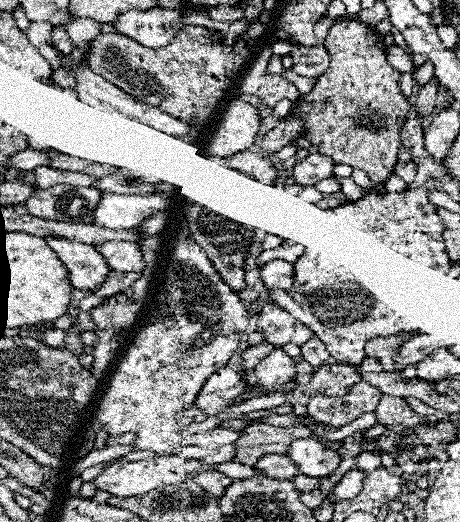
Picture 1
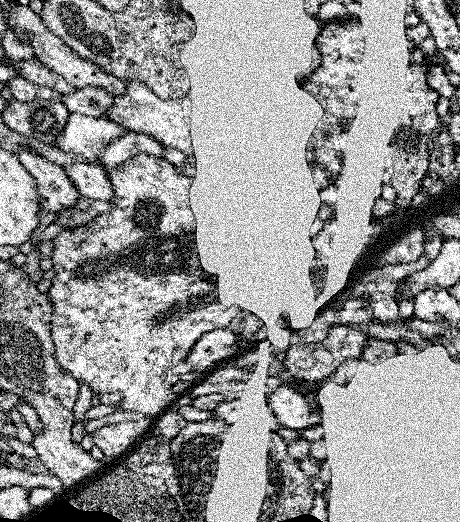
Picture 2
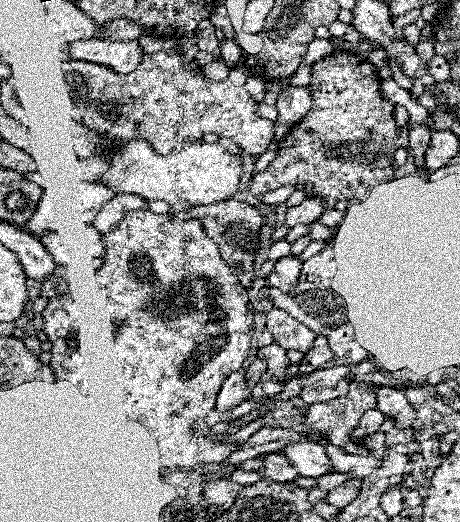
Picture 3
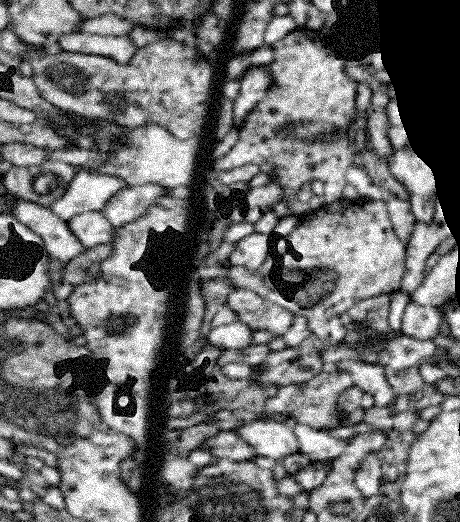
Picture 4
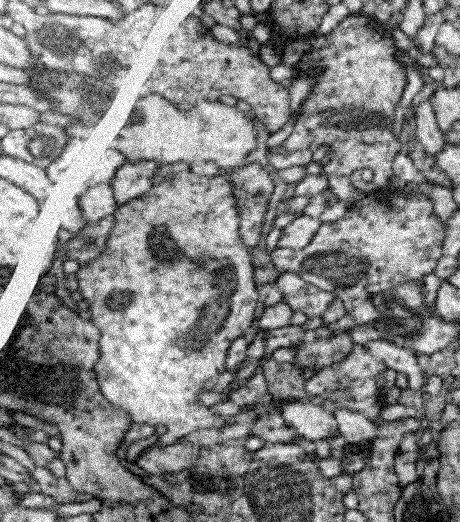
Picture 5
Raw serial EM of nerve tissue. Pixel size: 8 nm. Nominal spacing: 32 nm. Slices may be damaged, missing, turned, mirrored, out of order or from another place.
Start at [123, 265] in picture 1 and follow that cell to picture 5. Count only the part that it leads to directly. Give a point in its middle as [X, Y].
[98, 202]

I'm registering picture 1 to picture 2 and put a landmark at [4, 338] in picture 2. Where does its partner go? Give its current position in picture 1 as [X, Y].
[54, 416]

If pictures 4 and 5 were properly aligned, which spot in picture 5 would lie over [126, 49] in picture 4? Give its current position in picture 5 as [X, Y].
[117, 13]

